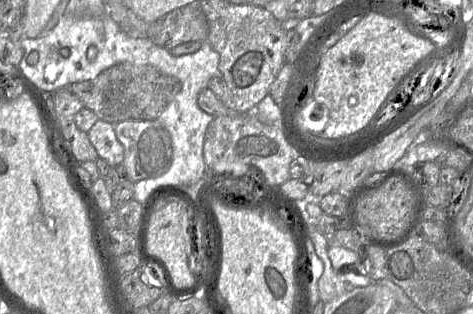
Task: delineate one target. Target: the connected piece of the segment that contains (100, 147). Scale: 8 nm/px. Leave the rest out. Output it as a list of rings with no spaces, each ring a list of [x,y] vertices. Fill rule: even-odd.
[[[98,119],[87,134],[99,158],[105,160],[111,167],[122,163],[124,148],[116,137],[113,124]]]

